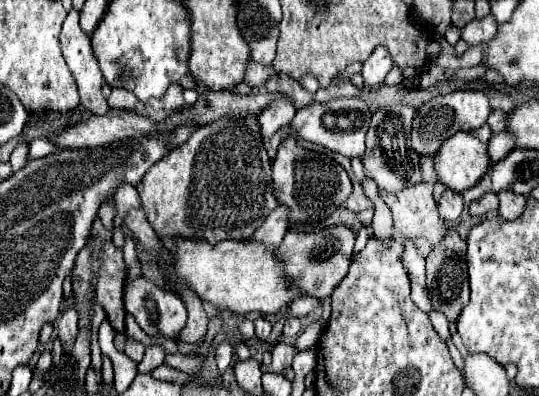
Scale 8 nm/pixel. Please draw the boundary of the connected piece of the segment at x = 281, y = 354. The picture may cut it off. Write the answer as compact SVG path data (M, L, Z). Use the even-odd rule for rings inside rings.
M278 342L272 350L272 366L268 370L278 376L286 376L286 368L292 366L296 354L298 354L298 348L294 344Z

